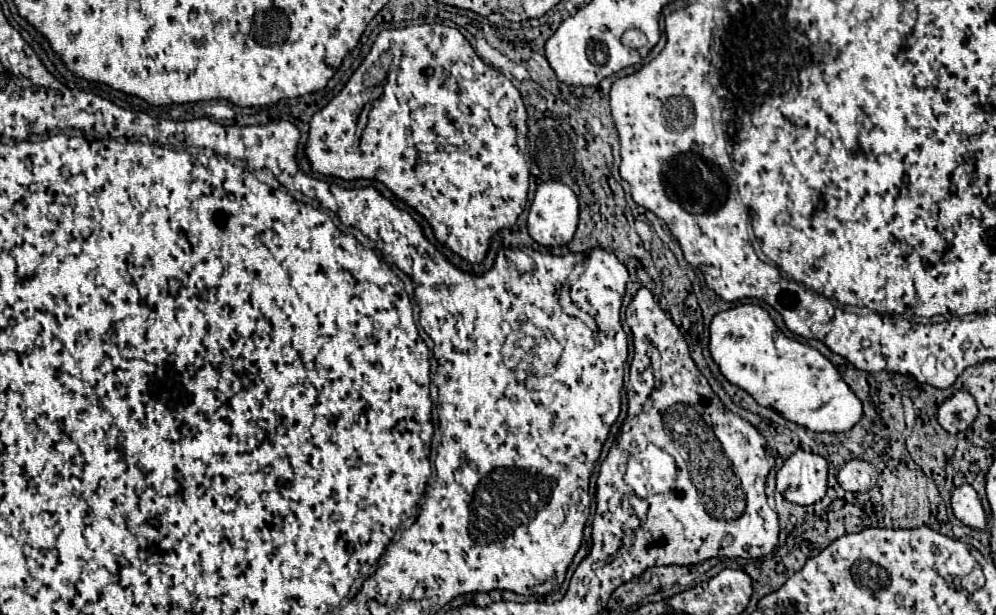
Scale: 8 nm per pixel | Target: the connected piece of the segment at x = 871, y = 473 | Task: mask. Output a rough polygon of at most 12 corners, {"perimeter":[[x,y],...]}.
{"perimeter":[[863,459],[839,469],[837,481],[851,493],[869,491],[877,471]]}

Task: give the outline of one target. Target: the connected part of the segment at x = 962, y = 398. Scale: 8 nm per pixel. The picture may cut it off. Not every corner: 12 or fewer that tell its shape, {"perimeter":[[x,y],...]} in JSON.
{"perimeter":[[959,389],[939,405],[945,431],[969,429],[979,415],[973,395]]}

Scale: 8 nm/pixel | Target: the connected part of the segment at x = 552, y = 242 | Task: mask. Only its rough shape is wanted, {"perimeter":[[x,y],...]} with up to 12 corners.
{"perimeter":[[567,185],[537,187],[527,217],[543,247],[573,239],[579,201]]}

